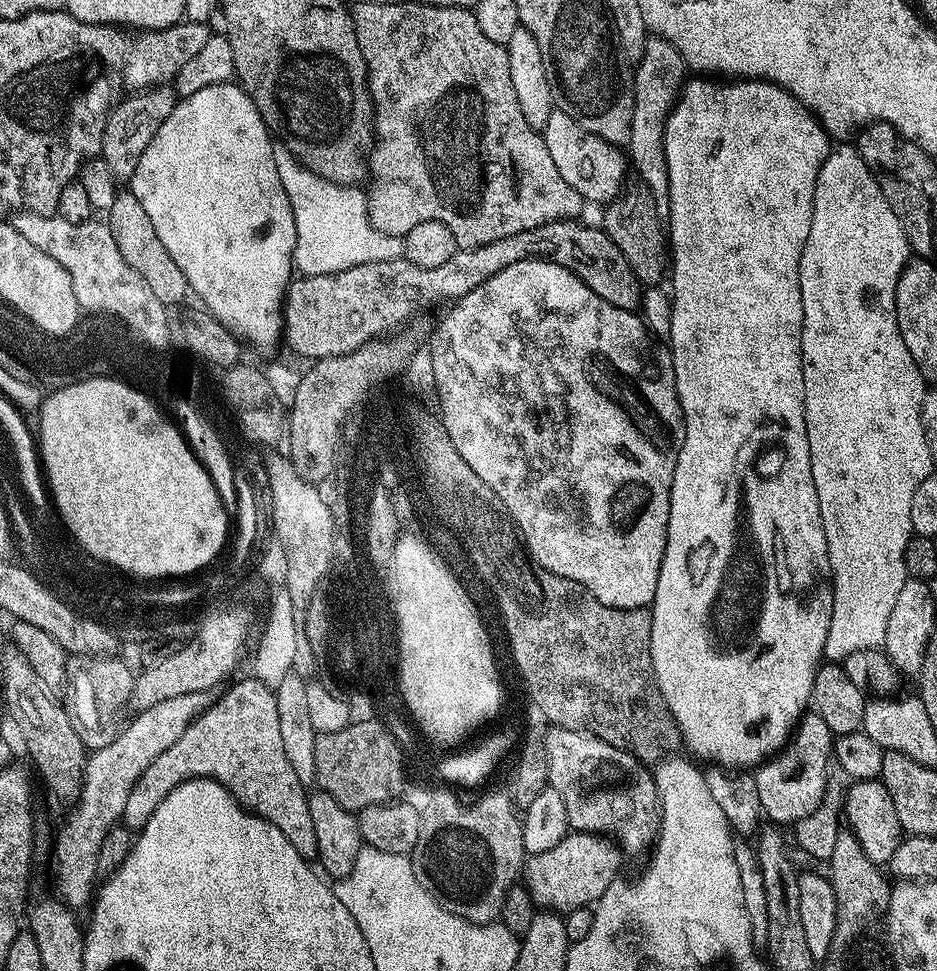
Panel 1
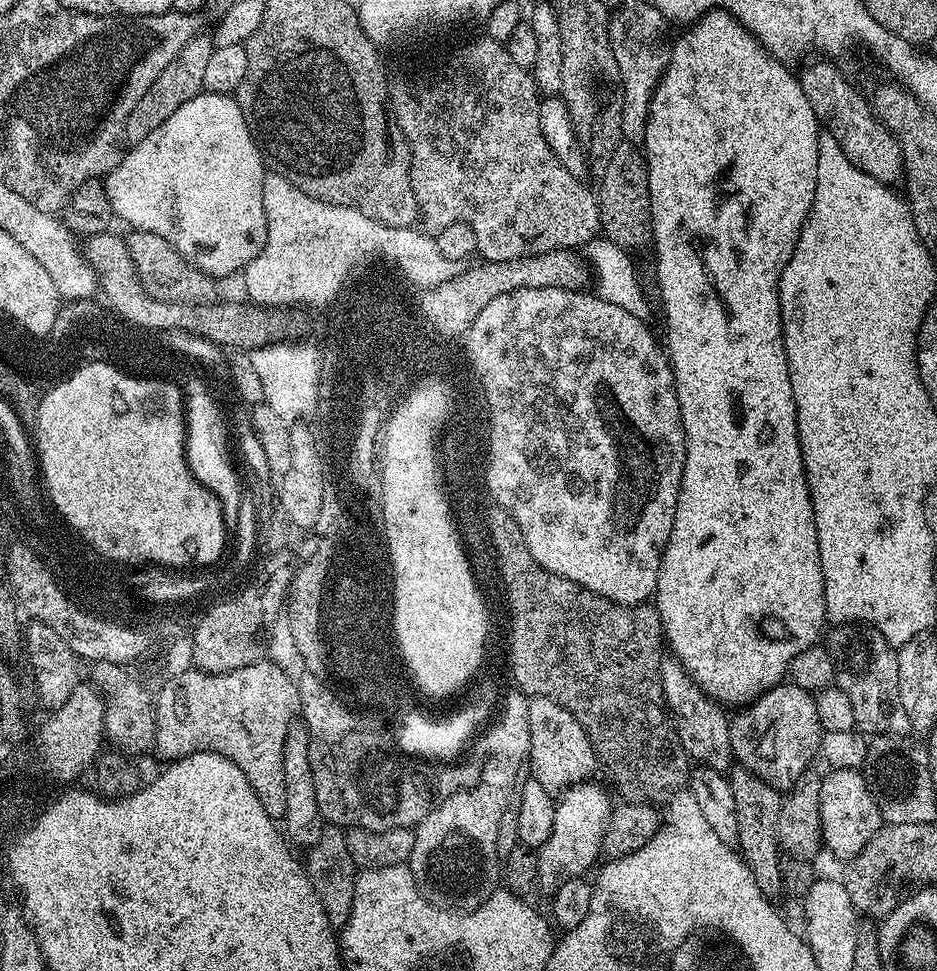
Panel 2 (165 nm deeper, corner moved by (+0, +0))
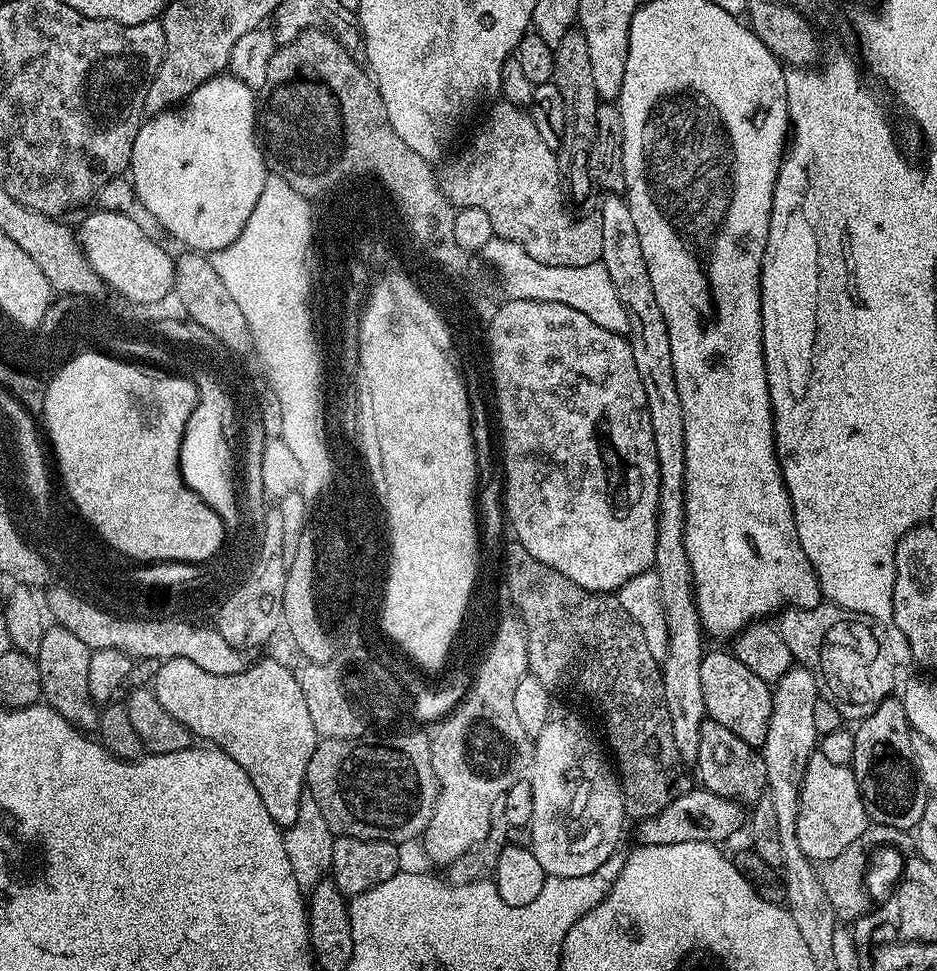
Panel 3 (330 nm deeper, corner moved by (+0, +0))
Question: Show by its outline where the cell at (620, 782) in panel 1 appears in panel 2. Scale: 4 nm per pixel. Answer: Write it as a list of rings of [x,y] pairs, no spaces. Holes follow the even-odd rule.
[[[534,696],[528,702],[528,717],[530,718],[530,750],[526,761],[527,767],[532,767],[531,779],[542,782],[546,791],[559,794],[574,784],[585,783],[598,769],[596,751],[592,748],[586,730],[558,702],[550,698]]]

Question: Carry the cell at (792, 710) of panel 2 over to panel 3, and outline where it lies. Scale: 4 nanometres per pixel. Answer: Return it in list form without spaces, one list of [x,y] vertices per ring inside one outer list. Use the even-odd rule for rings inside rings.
[[[705,651],[700,663],[700,677],[707,719],[726,726],[726,730],[738,734],[742,742],[753,746],[763,745],[772,712],[773,689],[769,681],[758,678],[750,666],[742,666],[742,662],[731,651]]]

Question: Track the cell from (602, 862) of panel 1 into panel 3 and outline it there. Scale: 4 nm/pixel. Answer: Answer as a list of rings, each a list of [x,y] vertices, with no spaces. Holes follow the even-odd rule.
[[[703,786],[693,787],[683,792],[666,810],[654,814],[650,818],[639,821],[635,825],[636,836],[641,845],[653,844],[666,846],[674,842],[706,842],[717,846],[723,845],[723,840],[728,840],[740,827],[745,827],[746,812],[741,805],[730,798],[722,798]]]

